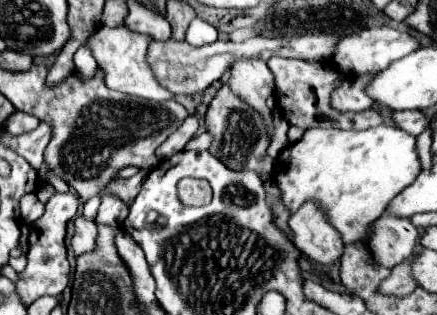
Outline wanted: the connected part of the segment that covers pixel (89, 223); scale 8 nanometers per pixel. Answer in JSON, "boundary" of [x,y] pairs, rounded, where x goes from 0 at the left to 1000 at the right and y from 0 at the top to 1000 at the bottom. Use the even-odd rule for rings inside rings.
{"boundary":[[[195,686],[172,692],[172,743],[162,756],[162,781],[172,813],[208,800],[217,787],[217,749],[222,749],[222,711],[217,698],[204,698]]]}

